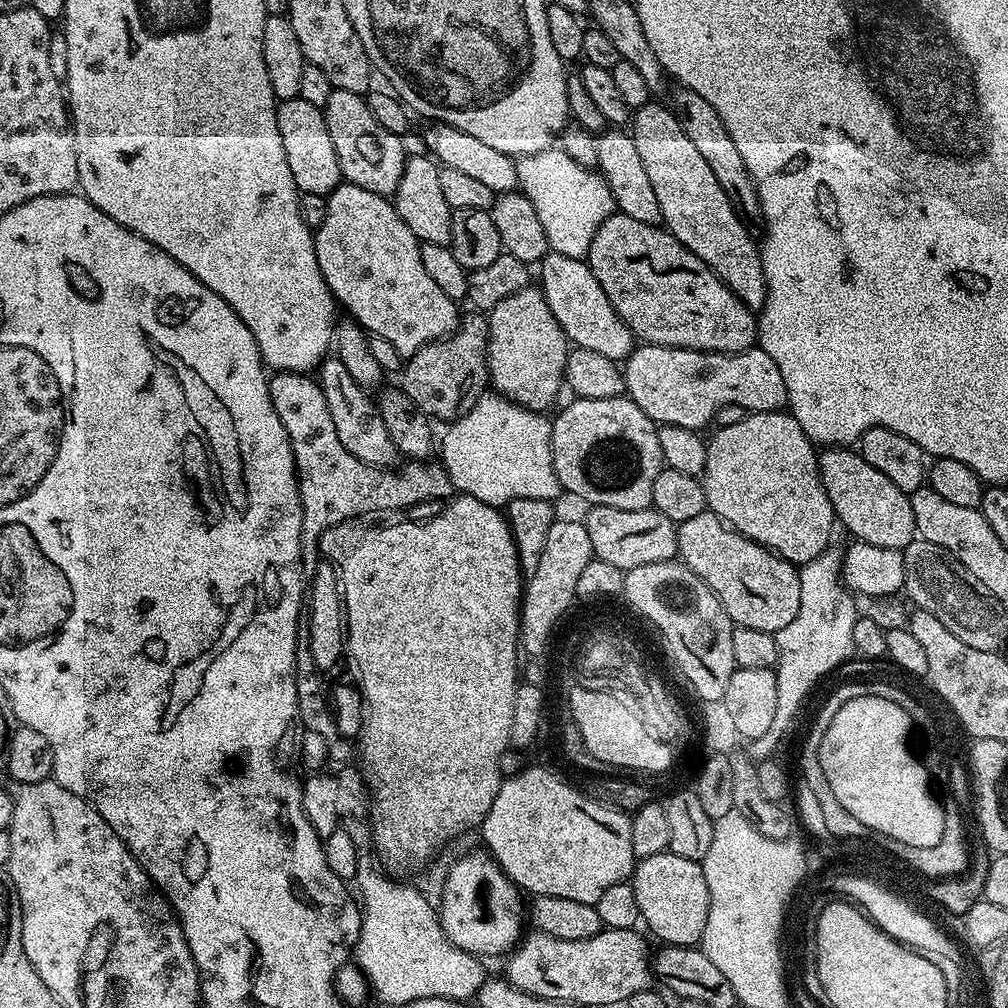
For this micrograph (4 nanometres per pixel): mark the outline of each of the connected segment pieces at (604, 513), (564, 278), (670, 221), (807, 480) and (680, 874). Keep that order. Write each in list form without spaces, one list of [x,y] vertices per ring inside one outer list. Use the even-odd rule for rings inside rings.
[[[597,504],[587,509],[588,517],[583,517],[586,534],[590,534],[590,546],[595,559],[610,562],[610,566],[622,569],[650,566],[650,562],[666,562],[677,559],[676,530],[666,514],[657,508],[642,510],[618,510],[614,506]]]
[[[549,251],[540,261],[538,271],[538,287],[544,293],[546,306],[550,306],[554,318],[558,318],[558,326],[562,326],[569,341],[575,347],[595,350],[617,362],[627,360],[634,347],[634,337],[614,306],[610,306],[610,298],[606,298],[602,286],[598,286],[598,278],[594,278],[587,259]]]
[[[649,102],[635,109],[630,120],[630,135],[658,198],[663,227],[678,238],[686,250],[702,258],[745,306],[763,309],[768,287],[762,270],[760,244],[752,241],[749,225],[740,220],[734,206],[730,206],[730,198],[726,198],[722,186],[718,186],[718,178],[714,178],[702,154],[690,143],[675,111],[656,103]]]
[[[791,411],[754,412],[725,428],[717,427],[708,440],[708,453],[704,467],[703,482],[708,508],[725,524],[749,536],[754,542],[789,560],[791,564],[809,564],[829,551],[832,527],[837,527],[836,512],[824,489],[820,476],[820,462],[812,439],[798,426]]]
[[[671,850],[654,854],[637,863],[630,883],[634,898],[638,898],[640,919],[664,944],[677,944],[683,948],[696,946],[704,939],[710,894],[706,886],[704,869],[690,858],[682,858]]]

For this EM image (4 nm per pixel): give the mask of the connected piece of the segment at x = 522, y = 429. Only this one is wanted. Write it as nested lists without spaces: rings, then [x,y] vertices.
[[[485,394],[471,410],[445,428],[448,429],[444,432],[444,440],[442,436],[439,441],[438,456],[440,452],[439,459],[457,493],[497,506],[507,506],[514,498],[559,501],[562,489],[552,461],[552,420],[545,413],[532,412],[499,394]]]

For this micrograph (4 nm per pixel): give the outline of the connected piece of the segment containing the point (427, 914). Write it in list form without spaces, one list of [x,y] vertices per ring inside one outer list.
[[[345,815],[342,826],[358,850],[358,870],[354,881],[359,903],[362,905],[362,930],[354,949],[354,960],[364,972],[369,989],[384,1004],[412,1005],[415,1000],[471,1001],[480,992],[486,979],[485,961],[479,956],[454,946],[445,936],[440,917],[433,901],[416,888],[412,882],[403,884],[403,879],[386,874],[386,869],[372,847],[372,830],[367,819]]]

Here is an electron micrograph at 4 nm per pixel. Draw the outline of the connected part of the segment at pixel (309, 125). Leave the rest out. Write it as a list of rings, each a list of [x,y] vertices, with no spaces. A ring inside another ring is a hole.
[[[299,98],[279,101],[276,109],[278,118],[278,134],[282,134],[282,146],[286,150],[286,162],[290,166],[290,174],[294,174],[294,182],[301,193],[309,192],[322,197],[331,196],[342,182],[338,154],[334,154],[334,142],[330,142],[330,130],[326,130],[324,114],[318,106],[310,106],[310,102]]]

